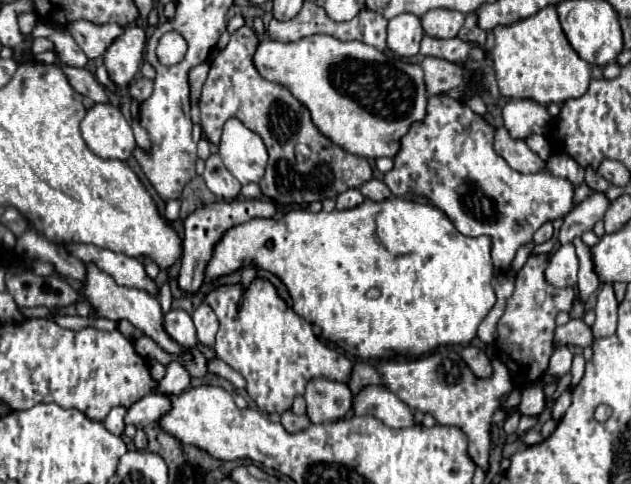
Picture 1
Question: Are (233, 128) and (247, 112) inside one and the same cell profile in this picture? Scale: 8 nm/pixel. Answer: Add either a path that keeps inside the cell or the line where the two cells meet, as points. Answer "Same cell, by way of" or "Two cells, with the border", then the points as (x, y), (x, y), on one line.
Two cells, with the border (217, 148), (224, 123), (230, 117), (237, 117), (248, 129), (258, 133), (264, 140), (264, 145), (266, 145), (269, 155), (265, 175), (259, 184)

